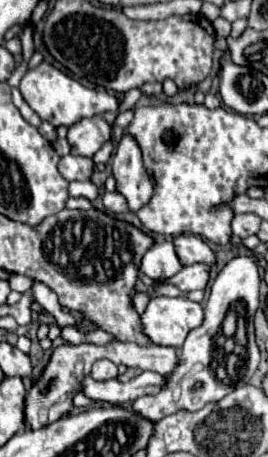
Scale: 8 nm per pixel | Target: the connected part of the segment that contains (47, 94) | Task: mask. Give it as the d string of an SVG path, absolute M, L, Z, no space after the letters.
M41 62L37 68L27 70L27 74L23 76L23 80L19 84L19 90L21 90L23 98L27 100L27 104L39 114L39 118L53 126L69 128L71 124L79 122L83 118L91 118L91 116L105 114L105 112L115 112L119 106L117 96L111 96L107 92L89 90L47 62Z

